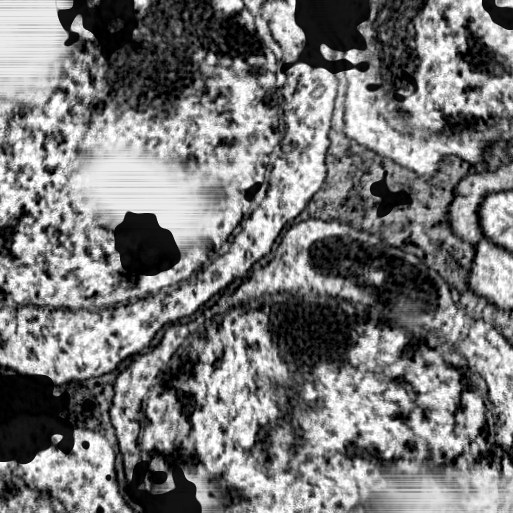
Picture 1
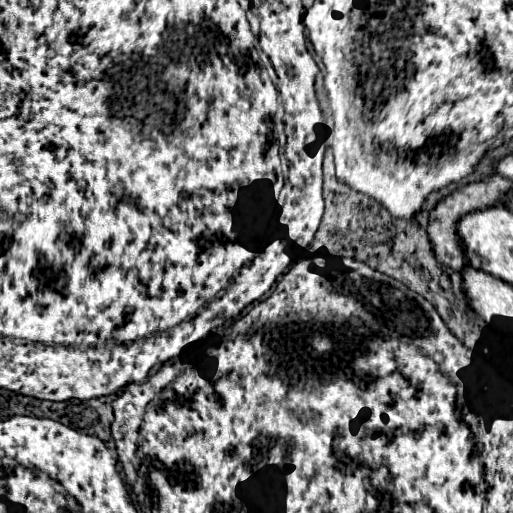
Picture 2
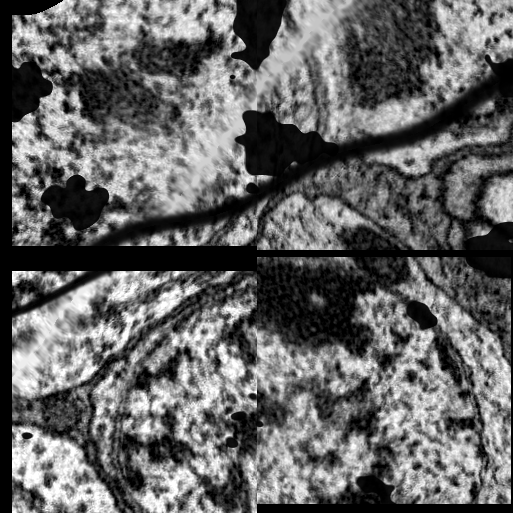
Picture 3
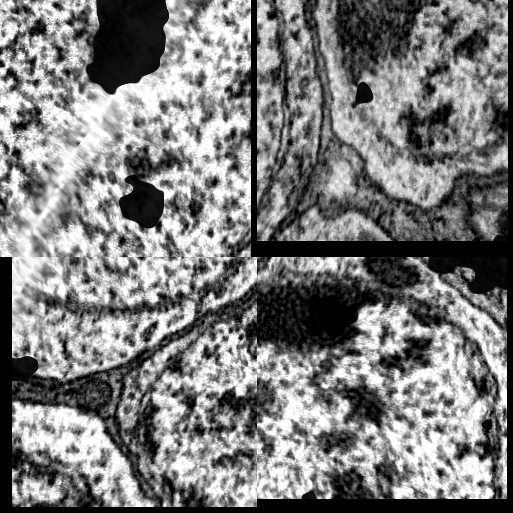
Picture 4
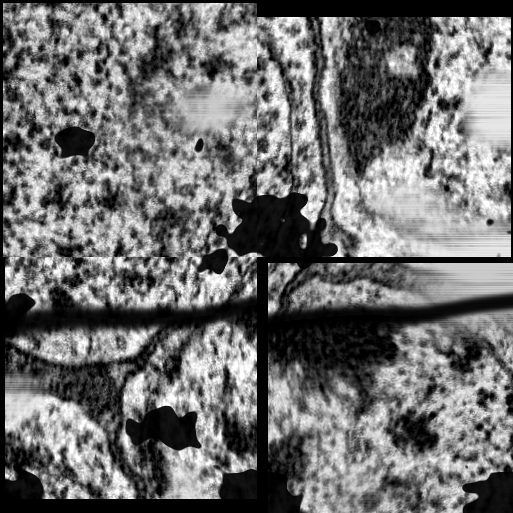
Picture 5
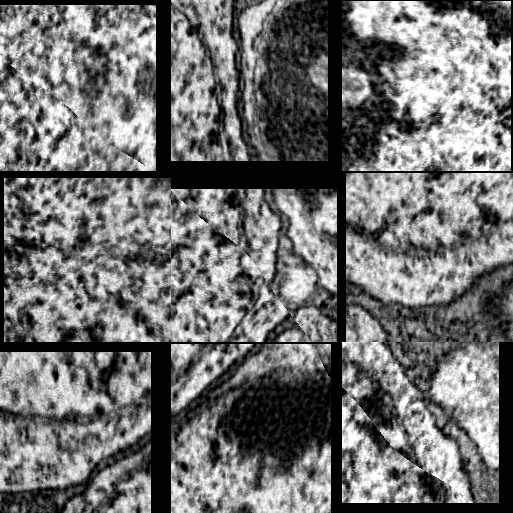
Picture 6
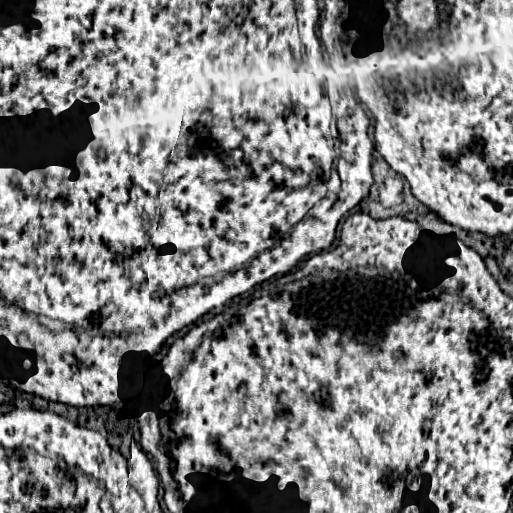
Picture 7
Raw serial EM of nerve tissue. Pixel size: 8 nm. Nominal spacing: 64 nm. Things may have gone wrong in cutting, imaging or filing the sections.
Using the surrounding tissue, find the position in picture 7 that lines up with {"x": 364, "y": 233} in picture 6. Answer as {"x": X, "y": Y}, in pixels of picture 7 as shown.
{"x": 448, "y": 155}

